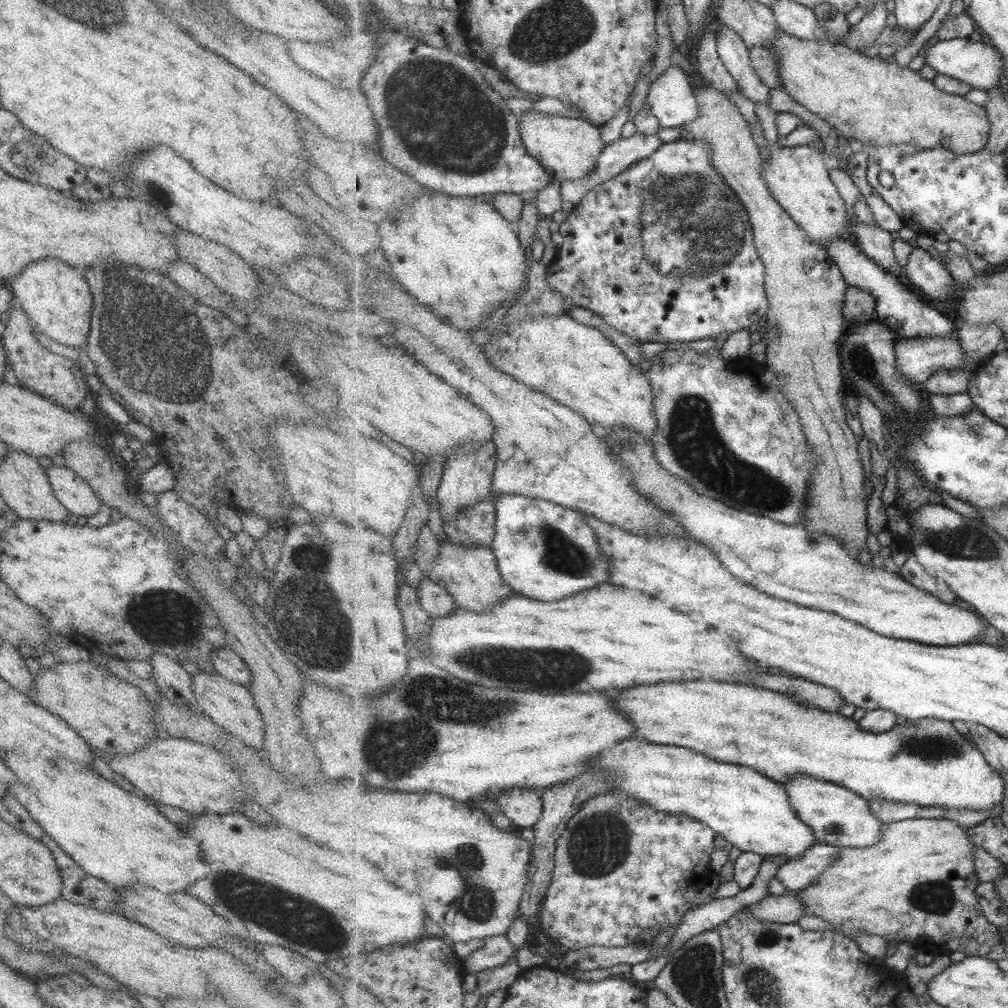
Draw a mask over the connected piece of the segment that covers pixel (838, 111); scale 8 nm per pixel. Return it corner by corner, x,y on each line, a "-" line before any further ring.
779,30
778,38
768,46
779,59
779,80
782,88
798,104
819,119
838,130
838,135
855,138
863,144
873,144
875,148
895,144
915,144
915,148
947,148
951,152
971,154
986,148
992,126
989,112
964,97
943,92
921,76
919,71
902,67
879,57
863,56
844,44
827,40
804,40

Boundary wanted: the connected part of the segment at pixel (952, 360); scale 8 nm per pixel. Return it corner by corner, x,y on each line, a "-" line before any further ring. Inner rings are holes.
959,332
925,339
898,338
895,346
901,377
910,384
924,384
935,372
967,364

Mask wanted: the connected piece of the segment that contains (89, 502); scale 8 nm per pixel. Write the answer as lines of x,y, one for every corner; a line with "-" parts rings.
63,466
45,467
44,471
55,498
65,510
81,520
97,513
101,506
99,497
93,495
93,490
76,472

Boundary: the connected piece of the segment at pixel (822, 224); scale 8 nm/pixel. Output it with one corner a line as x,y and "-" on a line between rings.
782,146
779,150
771,150
771,156
763,159
763,177
771,189
775,199
783,205
783,208
790,213
795,222
813,238
817,243
829,242
833,238
852,237
851,218
847,204
843,202
837,186
830,176
831,156
823,151
810,146

